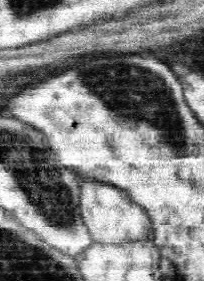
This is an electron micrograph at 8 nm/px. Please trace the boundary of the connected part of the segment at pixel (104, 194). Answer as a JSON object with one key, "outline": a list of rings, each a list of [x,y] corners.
{"outline":[[[80,179],[80,211],[81,218],[89,229],[94,243],[128,245],[131,242],[151,241],[155,237],[152,219],[149,218],[148,211],[134,203],[126,191],[118,189],[116,186]]]}

